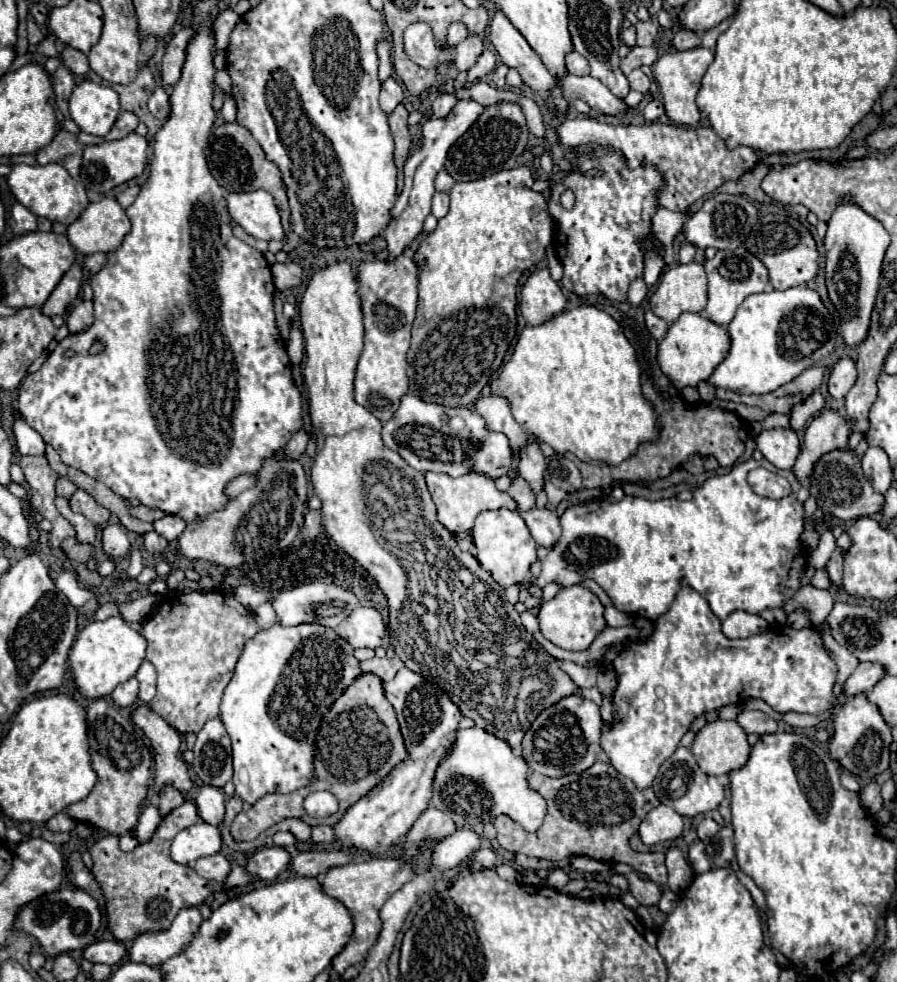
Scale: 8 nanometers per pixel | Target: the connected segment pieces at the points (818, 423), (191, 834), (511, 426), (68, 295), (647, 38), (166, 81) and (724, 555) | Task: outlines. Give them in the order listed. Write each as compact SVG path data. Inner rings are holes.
M825 407L819 415L815 415L805 429L803 447L793 467L797 479L809 477L821 453L827 453L829 449L845 447L847 437L849 437L849 423L837 411Z
M197 821L175 835L171 843L171 859L175 863L191 865L199 857L215 855L219 849L221 849L219 829L205 821Z
M489 395L489 397L479 397L475 401L475 413L479 413L485 419L485 427L487 431L499 431L503 435L507 435L511 451L515 455L521 453L521 449L531 443L537 441L535 435L531 435L529 431L525 431L511 415L509 403L503 397L497 395Z
M73 265L57 283L57 287L53 289L53 293L49 295L49 299L43 303L41 313L45 313L47 317L55 317L55 315L63 315L67 311L67 307L79 297L81 291L81 283L83 283L83 271L81 265Z
M625 11L625 17L630 21L631 25L635 27L637 31L637 45L639 47L649 47L655 39L657 39L657 33L659 33L659 27L655 21L639 21L636 15L631 11Z
M191 27L179 29L171 35L165 47L165 55L161 63L161 79L165 87L173 87L177 83L177 77L181 75L181 65L185 61L185 45L189 43L189 37L193 37Z
M749 459L733 467L725 475L709 477L705 483L693 489L691 501L661 499L647 501L641 497L625 497L619 503L607 503L605 499L595 499L579 505L571 505L559 519L563 535L559 543L543 559L541 577L533 579L539 587L557 581L561 587L581 583L583 579L593 579L611 597L613 605L633 617L657 621L671 607L675 593L689 585L709 603L711 611L725 619L729 613L741 609L747 613L761 613L767 607L781 607L783 601L799 589L799 579L805 571L805 555L801 551L799 535L805 527L803 503L797 501L799 481L793 471L781 471L769 461ZM755 467L775 469L779 475L791 481L793 493L779 501L757 497L747 485L747 473Z

